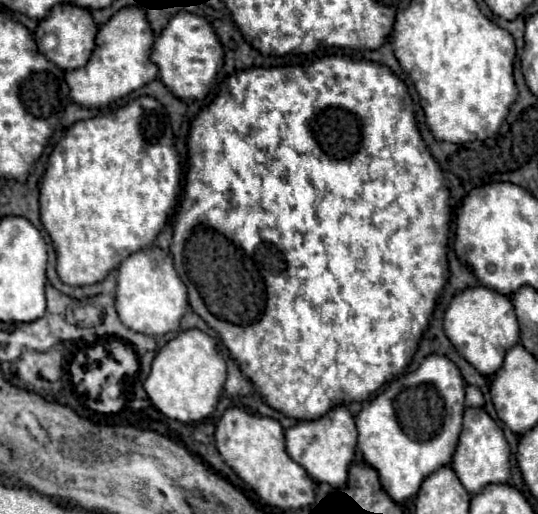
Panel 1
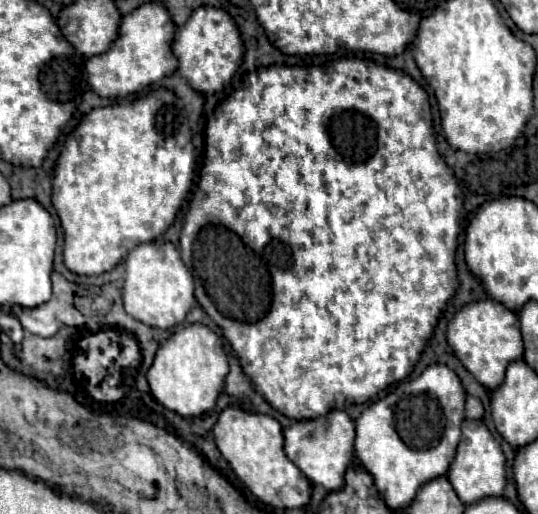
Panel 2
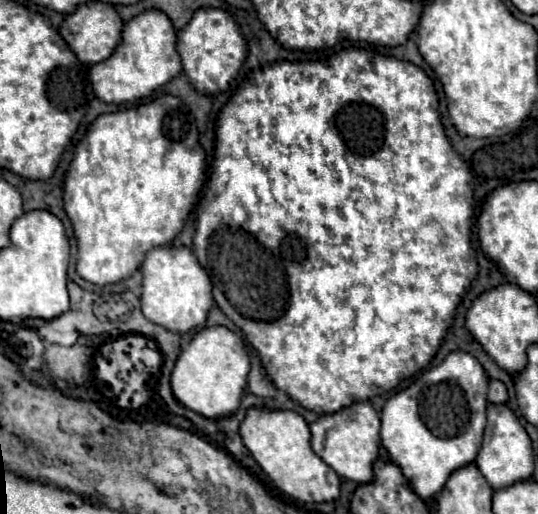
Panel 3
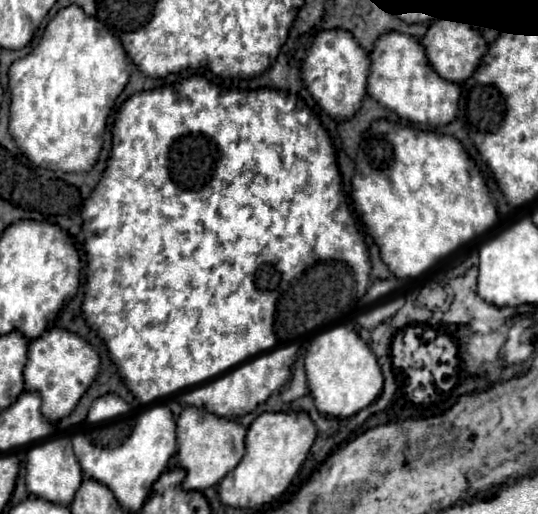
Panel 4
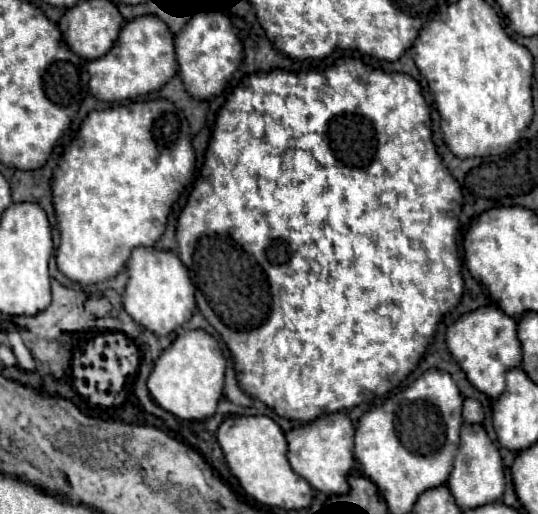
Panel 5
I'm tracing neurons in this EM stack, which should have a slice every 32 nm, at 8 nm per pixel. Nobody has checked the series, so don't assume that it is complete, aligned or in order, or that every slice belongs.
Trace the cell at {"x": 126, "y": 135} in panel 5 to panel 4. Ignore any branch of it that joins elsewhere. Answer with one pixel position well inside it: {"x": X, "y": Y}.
{"x": 424, "y": 203}

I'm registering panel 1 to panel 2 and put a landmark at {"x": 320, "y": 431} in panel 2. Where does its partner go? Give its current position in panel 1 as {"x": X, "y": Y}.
{"x": 322, "y": 430}

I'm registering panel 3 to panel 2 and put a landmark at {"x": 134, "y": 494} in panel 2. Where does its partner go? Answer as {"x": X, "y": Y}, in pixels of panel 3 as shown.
{"x": 164, "y": 497}

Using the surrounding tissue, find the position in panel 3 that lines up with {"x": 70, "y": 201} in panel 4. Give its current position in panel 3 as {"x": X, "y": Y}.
{"x": 482, "y": 166}

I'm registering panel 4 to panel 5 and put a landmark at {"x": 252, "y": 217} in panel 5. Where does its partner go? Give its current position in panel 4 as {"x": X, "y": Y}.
{"x": 294, "y": 243}

